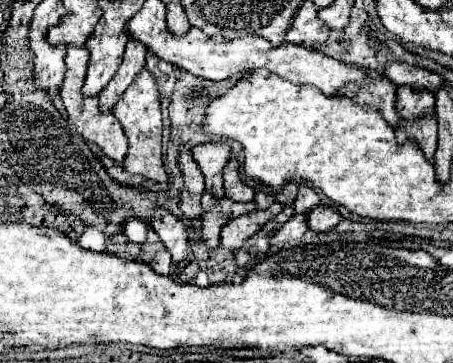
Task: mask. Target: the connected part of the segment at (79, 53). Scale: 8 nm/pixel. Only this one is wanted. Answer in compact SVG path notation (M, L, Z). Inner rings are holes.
M68 45L68 57L66 57L66 77L64 77L64 83L60 87L60 95L62 95L62 101L64 101L64 107L68 111L68 117L72 119L74 127L78 129L78 133L88 141L88 143L94 143L98 145L110 159L114 159L116 163L122 165L124 157L126 157L126 149L128 149L128 139L122 131L122 125L120 121L110 113L102 113L100 111L100 103L98 103L98 95L94 97L86 97L82 95L82 85L84 85L84 77L86 77L86 67L88 67L88 59L90 59L90 53L86 51L86 47L76 47L76 45Z

